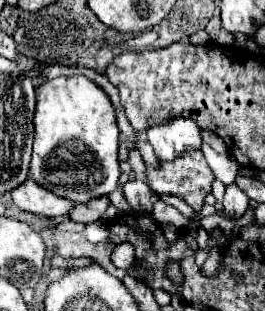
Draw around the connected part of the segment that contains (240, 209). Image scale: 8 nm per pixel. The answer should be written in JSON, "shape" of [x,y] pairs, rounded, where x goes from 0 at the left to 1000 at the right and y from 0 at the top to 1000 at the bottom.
{"shape":[[[864,592],[849,605],[849,637],[842,637],[842,688],[864,701],[864,707],[902,707],[940,669],[940,637],[932,624],[887,598],[887,592]]]}

